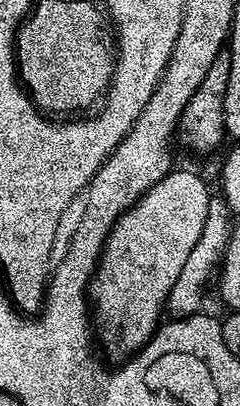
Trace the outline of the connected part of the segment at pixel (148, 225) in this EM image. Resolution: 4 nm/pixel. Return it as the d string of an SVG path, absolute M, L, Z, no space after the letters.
M171 170L115 222L114 229L106 236L102 255L98 257L98 267L90 278L88 304L92 309L92 324L97 339L98 336L102 339L107 354L115 356L118 362L133 356L158 331L163 319L161 316L164 316L168 290L172 290L176 278L180 278L180 270L188 254L192 254L196 241L204 231L204 218L208 218L211 199L209 186L196 173Z

